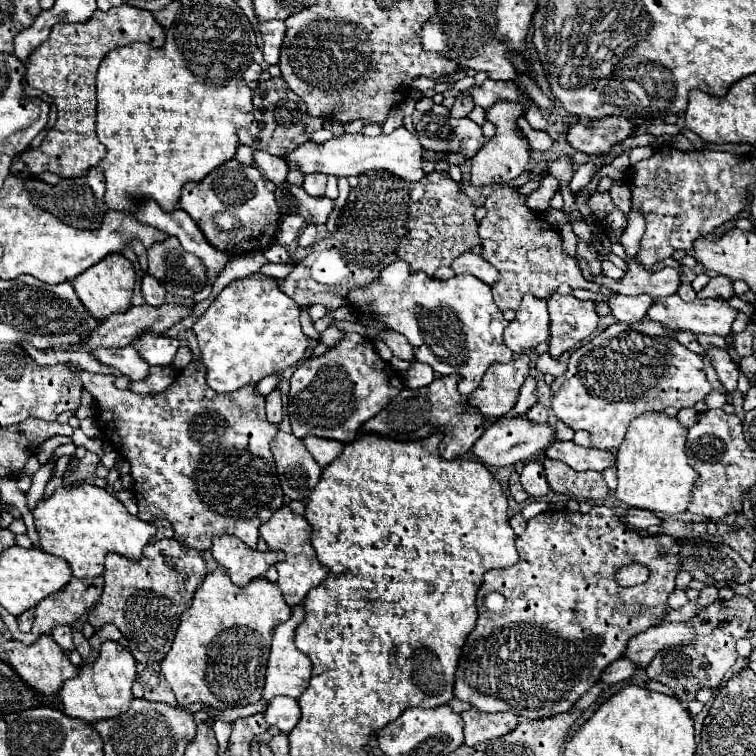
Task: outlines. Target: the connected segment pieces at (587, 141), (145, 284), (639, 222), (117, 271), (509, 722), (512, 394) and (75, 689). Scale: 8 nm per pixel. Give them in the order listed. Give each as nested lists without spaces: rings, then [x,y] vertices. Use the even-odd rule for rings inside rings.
[[[624,117],[592,119],[588,123],[576,123],[568,129],[568,143],[586,155],[598,155],[610,151],[614,143],[624,141],[634,131],[634,125]]]
[[[144,275],[144,277],[142,277],[142,297],[144,297],[144,301],[146,301],[148,305],[158,307],[158,305],[164,303],[166,291],[162,289],[162,285],[160,285],[154,277]]]
[[[630,211],[628,227],[626,227],[622,241],[620,241],[628,257],[634,257],[638,253],[638,239],[642,239],[642,233],[644,233],[644,219],[638,213]]]
[[[112,253],[110,257],[104,257],[98,265],[92,265],[86,269],[86,273],[80,273],[72,285],[78,295],[78,299],[84,303],[84,307],[96,317],[104,319],[112,313],[124,313],[132,305],[132,291],[134,291],[136,275],[134,275],[134,265],[120,253]]]
[[[468,709],[460,713],[464,719],[464,745],[472,747],[476,743],[502,737],[516,729],[518,717],[512,713],[480,713],[476,709]]]
[[[520,353],[510,363],[494,363],[488,367],[480,387],[468,395],[468,405],[476,407],[484,417],[498,419],[506,415],[518,399],[520,385],[530,369],[530,357]]]
[[[104,641],[100,647],[100,653],[90,665],[80,663],[78,677],[68,679],[62,689],[60,689],[60,699],[62,699],[62,711],[68,717],[82,719],[86,723],[94,723],[106,717],[116,717],[130,707],[132,699],[132,681],[136,675],[136,661],[128,649],[124,649],[116,641]]]

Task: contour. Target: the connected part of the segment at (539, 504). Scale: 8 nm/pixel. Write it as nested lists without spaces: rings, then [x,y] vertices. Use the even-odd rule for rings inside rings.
[[[532,501],[528,504],[524,510],[522,511],[522,515],[526,520],[531,519],[532,517],[544,512],[549,511],[549,506],[547,507],[547,503],[543,501]]]

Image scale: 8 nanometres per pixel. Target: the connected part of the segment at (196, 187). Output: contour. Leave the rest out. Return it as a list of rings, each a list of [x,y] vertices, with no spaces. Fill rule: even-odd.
[[[230,159],[224,165],[216,167],[202,181],[186,183],[182,187],[182,197],[178,201],[178,207],[184,209],[190,217],[194,217],[194,221],[198,223],[198,227],[202,229],[202,233],[214,247],[236,255],[236,253],[246,253],[252,249],[254,251],[266,249],[266,245],[276,237],[278,221],[282,215],[276,205],[274,191],[276,191],[276,185],[264,179],[262,173],[254,165],[242,167],[236,159]],[[214,213],[230,213],[238,217],[240,227],[234,229],[234,233],[218,231],[214,225]]]

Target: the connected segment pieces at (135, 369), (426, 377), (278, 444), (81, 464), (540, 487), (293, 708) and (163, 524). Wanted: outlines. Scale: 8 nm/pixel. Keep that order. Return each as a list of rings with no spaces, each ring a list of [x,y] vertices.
[[[128,345],[126,349],[94,349],[90,351],[102,365],[118,367],[124,375],[136,379],[142,379],[148,375],[150,365]]]
[[[418,361],[412,363],[412,367],[404,373],[404,383],[410,387],[410,389],[420,389],[420,387],[426,387],[434,381],[434,369],[430,369],[430,365],[422,365]]]
[[[278,431],[278,435],[270,443],[270,449],[276,461],[284,495],[288,499],[306,501],[322,473],[314,457],[306,451],[298,437],[284,431]]]
[[[86,453],[80,461],[78,461],[78,469],[72,477],[64,477],[64,485],[72,485],[72,483],[80,483],[84,481],[86,477],[90,477],[96,469],[96,465],[100,463],[100,457],[94,455],[94,453]]]
[[[530,461],[524,465],[524,471],[522,471],[522,487],[524,491],[530,495],[530,497],[544,497],[550,487],[548,487],[548,481],[544,477],[544,469],[540,463],[536,461]]]
[[[274,697],[264,713],[268,725],[276,725],[282,733],[290,733],[300,721],[300,707],[296,699],[290,697]]]
[[[154,519],[154,521],[152,521],[152,525],[154,525],[158,531],[156,531],[154,539],[150,539],[150,543],[156,543],[156,541],[160,541],[162,537],[172,537],[172,535],[174,535],[174,531],[172,531],[172,525],[170,525],[168,521]]]

